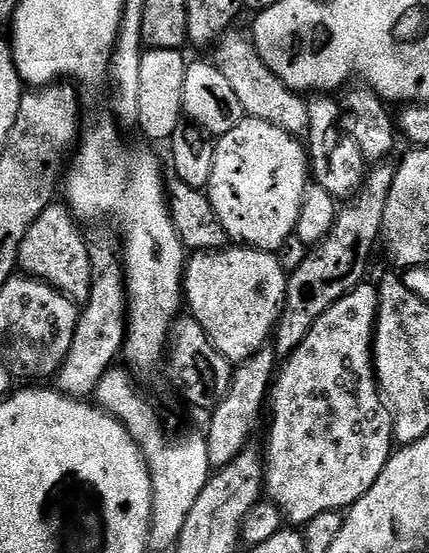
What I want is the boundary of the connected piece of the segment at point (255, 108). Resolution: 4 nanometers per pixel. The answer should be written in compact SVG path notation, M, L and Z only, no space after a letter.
M227 31L213 46L212 64L224 74L224 79L228 79L232 91L236 91L236 99L240 99L243 114L264 123L272 123L272 127L280 127L285 133L305 134L310 128L307 98L286 88L283 81L264 64L257 47L247 34L245 37L242 33L234 32Z

